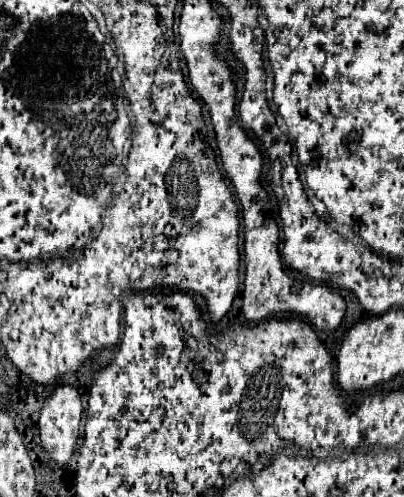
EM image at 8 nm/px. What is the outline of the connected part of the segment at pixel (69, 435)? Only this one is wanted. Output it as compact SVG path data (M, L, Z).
M57 384L43 402L39 418L41 444L59 464L65 464L73 456L79 440L81 412L81 398L73 384Z

